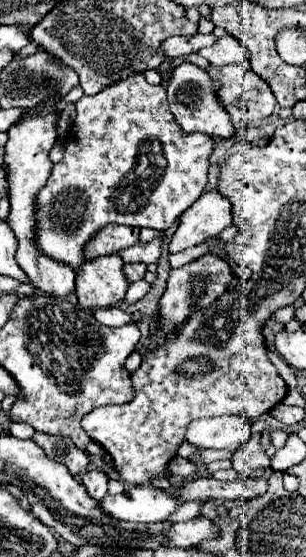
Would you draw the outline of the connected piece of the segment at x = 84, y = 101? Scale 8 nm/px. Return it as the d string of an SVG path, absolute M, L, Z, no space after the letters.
M136 73L126 81L106 87L102 93L84 95L76 103L76 129L70 129L66 139L64 159L54 165L44 189L40 189L38 205L38 247L52 259L64 261L78 269L84 263L84 245L92 235L108 223L130 227L150 227L166 231L174 221L202 195L208 173L208 159L214 149L212 139L204 133L184 135L174 115L170 113L166 89L150 85L144 73Z

